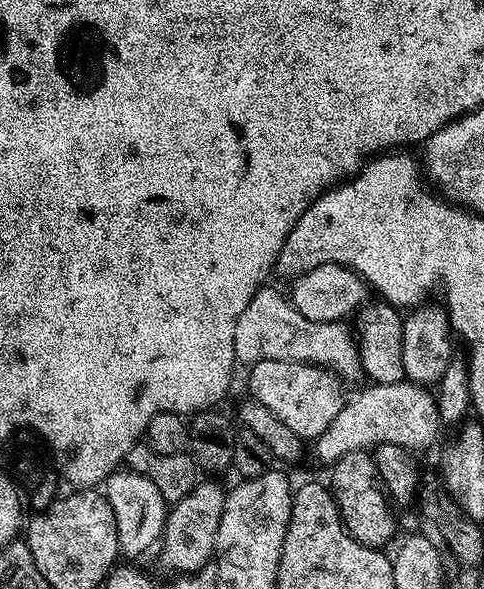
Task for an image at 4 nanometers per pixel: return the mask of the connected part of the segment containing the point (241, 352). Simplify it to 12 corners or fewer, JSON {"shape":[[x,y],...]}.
{"shape":[[261,287],[234,327],[237,362],[307,361],[360,377],[344,321],[311,321]]}

